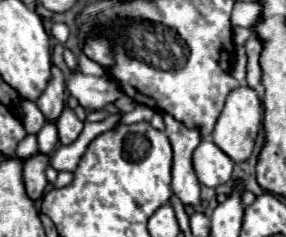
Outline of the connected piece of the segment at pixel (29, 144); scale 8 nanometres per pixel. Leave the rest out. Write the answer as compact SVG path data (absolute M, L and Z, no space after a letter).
M28 134L16 148L20 158L30 158L34 152L38 150L38 142L36 142L36 134Z

